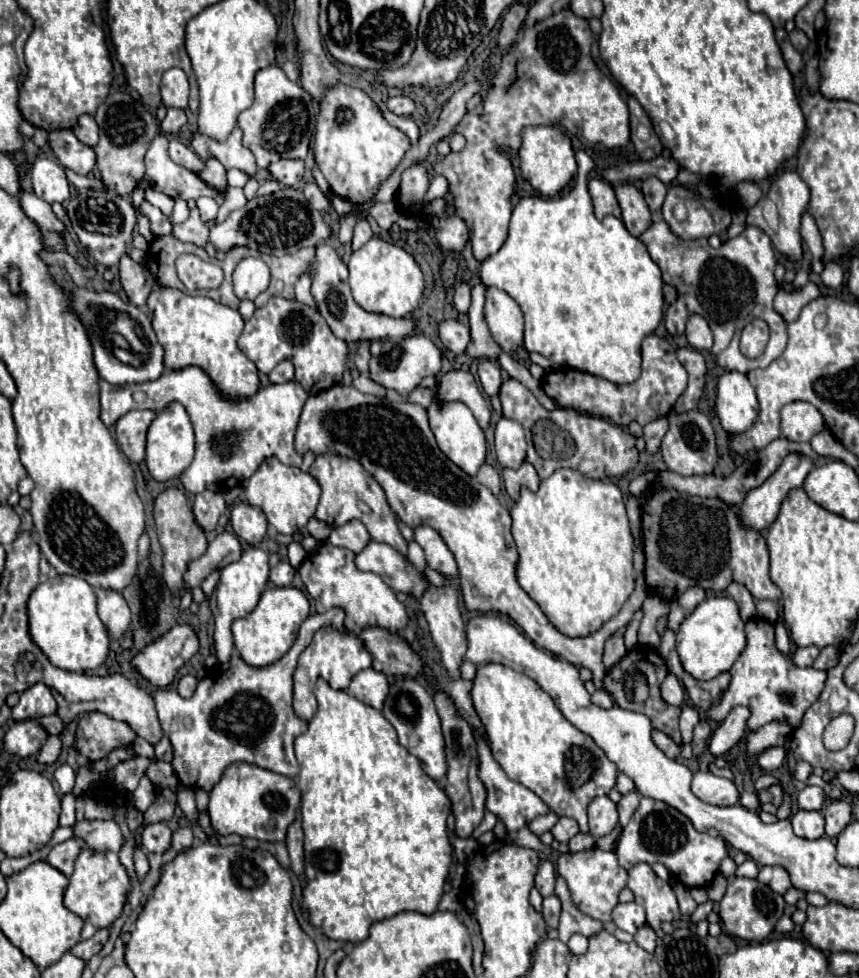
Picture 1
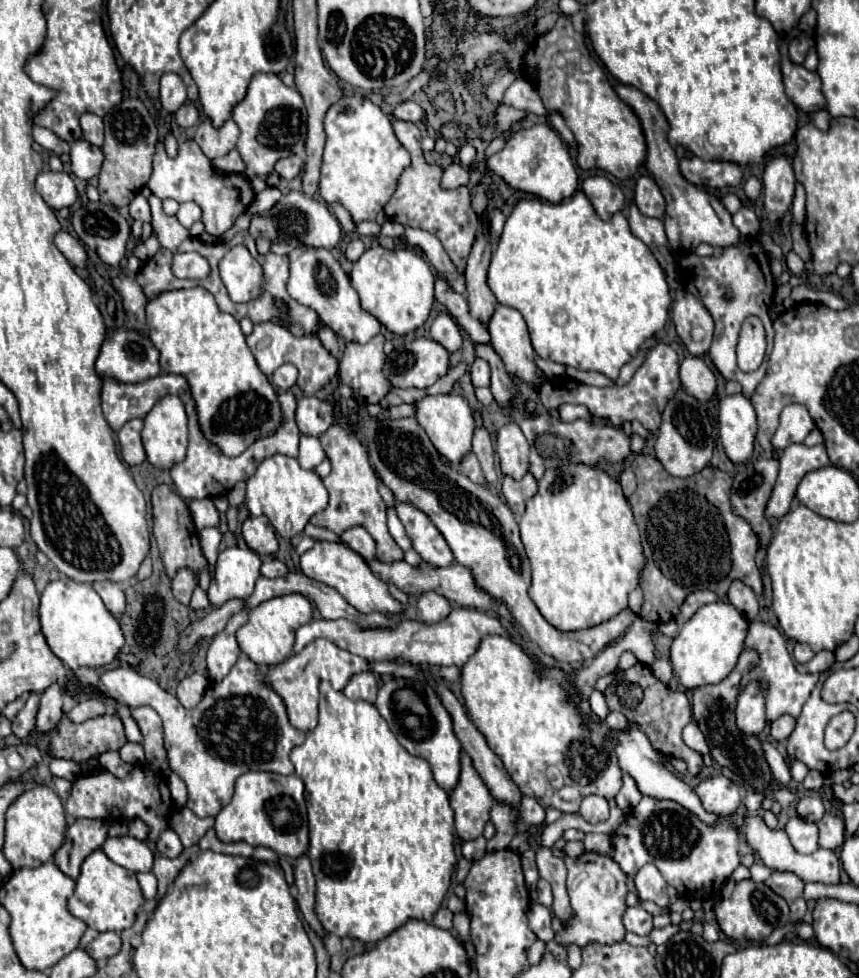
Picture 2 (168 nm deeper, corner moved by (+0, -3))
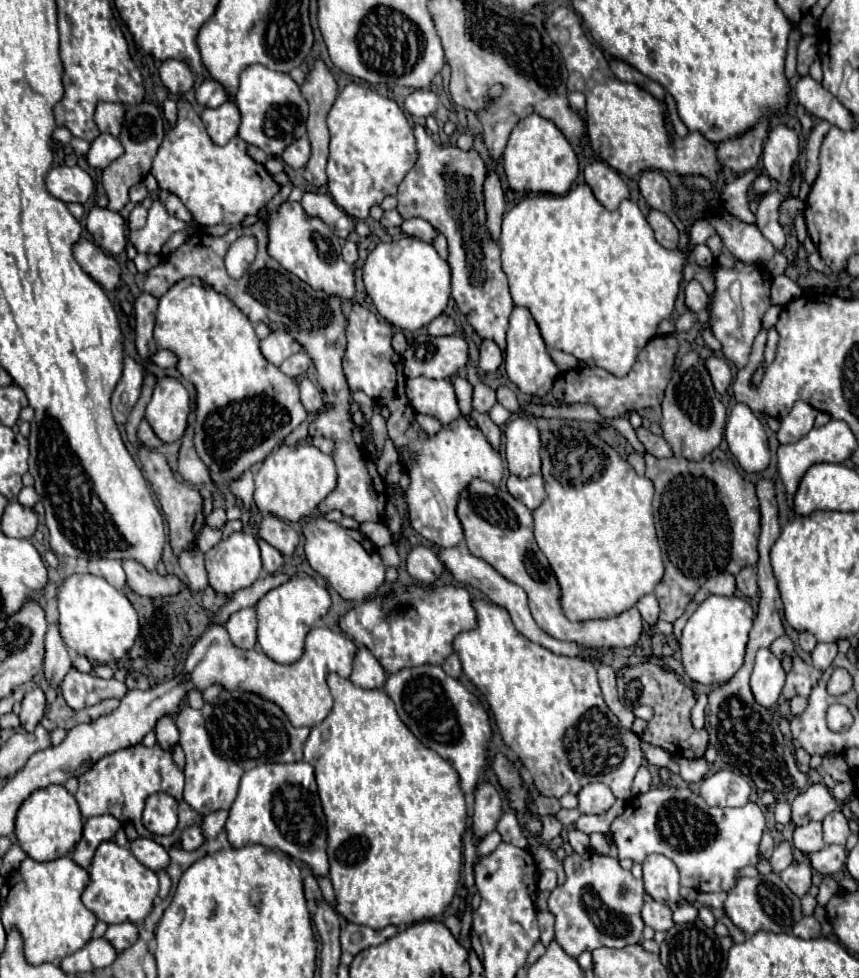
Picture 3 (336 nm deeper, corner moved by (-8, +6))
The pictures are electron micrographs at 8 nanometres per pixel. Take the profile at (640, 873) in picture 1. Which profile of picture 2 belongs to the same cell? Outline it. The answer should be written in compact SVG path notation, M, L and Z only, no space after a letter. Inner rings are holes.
M646 864L640 868L640 872L634 876L634 884L638 890L640 900L650 900L664 908L666 912L670 910L670 898L666 894L666 880L660 876L660 870L654 864Z

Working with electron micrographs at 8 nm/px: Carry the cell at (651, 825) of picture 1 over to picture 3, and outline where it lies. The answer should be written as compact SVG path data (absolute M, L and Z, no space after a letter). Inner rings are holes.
M654 787L644 795L634 797L624 813L612 821L608 837L614 841L620 859L642 863L652 853L670 857L680 869L682 887L692 887L700 893L732 891L738 871L758 863L758 845L766 819L756 803L746 803L738 809L710 807L688 787Z

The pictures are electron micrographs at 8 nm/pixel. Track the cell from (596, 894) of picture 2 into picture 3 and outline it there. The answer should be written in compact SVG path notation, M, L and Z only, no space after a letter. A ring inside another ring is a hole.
M588 851L586 855L566 855L562 859L566 881L548 895L548 911L554 915L556 941L570 955L578 957L584 951L598 947L622 949L636 945L642 939L644 921L640 909L644 905L644 883L630 871L622 869L618 859Z

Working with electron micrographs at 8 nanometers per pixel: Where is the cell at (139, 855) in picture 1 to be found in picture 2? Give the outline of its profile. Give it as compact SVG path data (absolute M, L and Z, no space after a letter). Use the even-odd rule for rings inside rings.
M138 872L136 878L138 878L138 884L140 884L140 888L142 888L144 898L146 898L146 900L154 898L154 896L156 896L156 876L154 876L152 872Z

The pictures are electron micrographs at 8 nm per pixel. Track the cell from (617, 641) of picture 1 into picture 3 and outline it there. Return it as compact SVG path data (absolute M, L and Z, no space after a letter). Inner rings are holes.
M472 599L472 607L476 611L476 627L454 637L454 651L460 657L466 679L486 697L504 743L524 763L540 795L562 797L564 793L578 793L592 781L600 781L612 789L616 799L630 799L634 775L642 765L640 739L632 731L624 729L618 717L604 703L596 665L580 657L554 655L552 651L524 639L524 635L514 629L508 611L500 605Z

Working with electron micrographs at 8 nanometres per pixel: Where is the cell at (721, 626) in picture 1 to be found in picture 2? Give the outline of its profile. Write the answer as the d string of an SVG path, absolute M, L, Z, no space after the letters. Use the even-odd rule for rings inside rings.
M714 602L702 606L678 632L670 648L670 662L680 682L686 688L696 688L702 684L718 684L724 680L738 662L744 650L744 638L748 630L748 620L740 616L736 608L728 602Z

